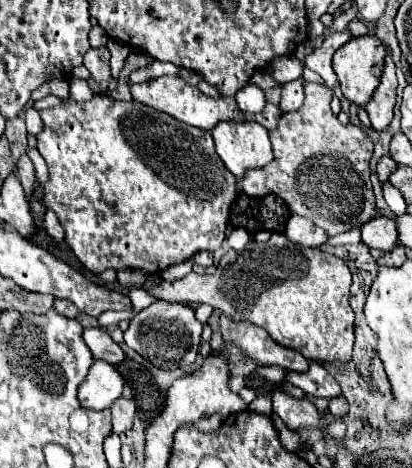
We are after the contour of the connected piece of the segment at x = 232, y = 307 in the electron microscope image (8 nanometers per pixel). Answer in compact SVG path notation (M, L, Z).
M272 234L266 242L250 240L248 248L242 252L230 250L222 256L216 274L200 276L190 272L182 280L160 284L148 284L150 292L156 298L164 298L168 302L182 302L182 304L208 304L226 312L232 320L252 322L268 332L268 336L284 348L292 348L306 356L306 360L314 362L348 362L352 358L354 346L354 312L348 304L348 288L350 288L350 270L348 266L320 250L320 248L304 248L300 244L292 244L284 234Z

